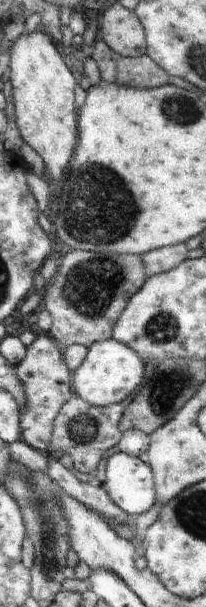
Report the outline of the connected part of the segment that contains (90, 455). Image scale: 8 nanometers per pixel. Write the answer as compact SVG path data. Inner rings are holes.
M73 398L66 402L61 412L57 414L50 448L46 455L59 458L68 454L78 472L87 472L92 476L100 475L105 462L104 454L120 442L121 432L118 424L124 409L122 403L113 403L112 406L94 406L84 402L82 398Z

